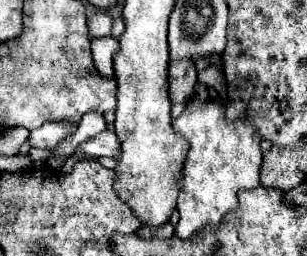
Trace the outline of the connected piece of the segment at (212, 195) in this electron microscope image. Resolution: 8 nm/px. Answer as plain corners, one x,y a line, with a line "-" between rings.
187,101
185,111
173,121
173,129
181,133
191,149
187,153
185,165
183,165
183,185
181,193
177,199
177,209
179,209
179,223
175,227
175,235
181,239
189,239
197,229
205,225
219,225
223,223
223,217
237,207
237,191
239,189
255,189
259,187
259,171
261,171
261,161
263,161
263,151
261,151
261,135
249,121
237,121
229,123
223,115
223,107
215,101

